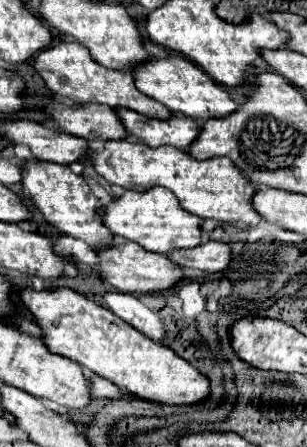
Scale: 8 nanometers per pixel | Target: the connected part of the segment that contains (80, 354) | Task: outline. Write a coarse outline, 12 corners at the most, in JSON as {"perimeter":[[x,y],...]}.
{"perimeter":[[76,290],[18,298],[50,352],[138,398],[194,404],[206,376]]}

